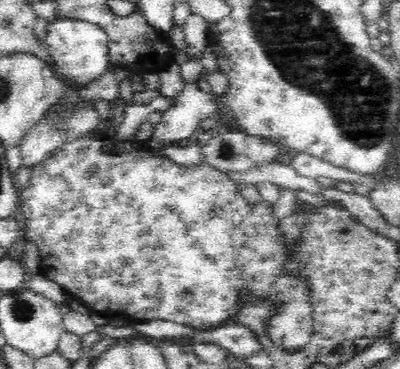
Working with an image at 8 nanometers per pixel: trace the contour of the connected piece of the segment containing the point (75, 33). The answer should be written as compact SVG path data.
M59 18L48 26L47 49L55 59L55 67L59 73L71 77L77 85L87 86L113 67L111 57L108 56L107 44L107 34L91 22Z

